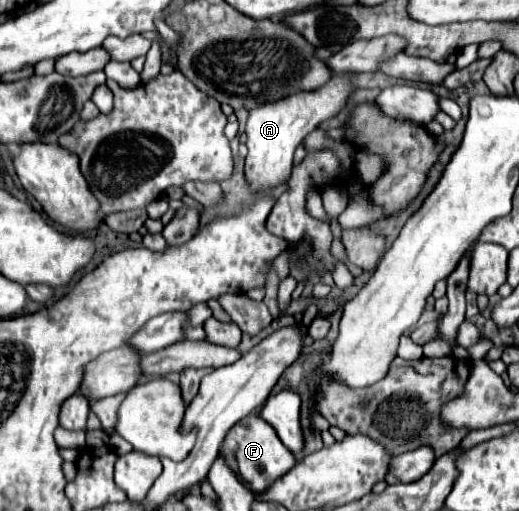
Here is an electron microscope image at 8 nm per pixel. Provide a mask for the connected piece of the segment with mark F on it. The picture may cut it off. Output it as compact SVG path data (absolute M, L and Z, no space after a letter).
M248 415L242 421L238 421L234 429L230 429L226 441L222 443L222 453L226 453L226 461L230 461L234 473L238 473L238 477L242 477L246 487L254 493L266 491L278 477L288 473L296 463L296 457L290 453L290 449L286 449L286 445L282 445L276 431L258 415Z

